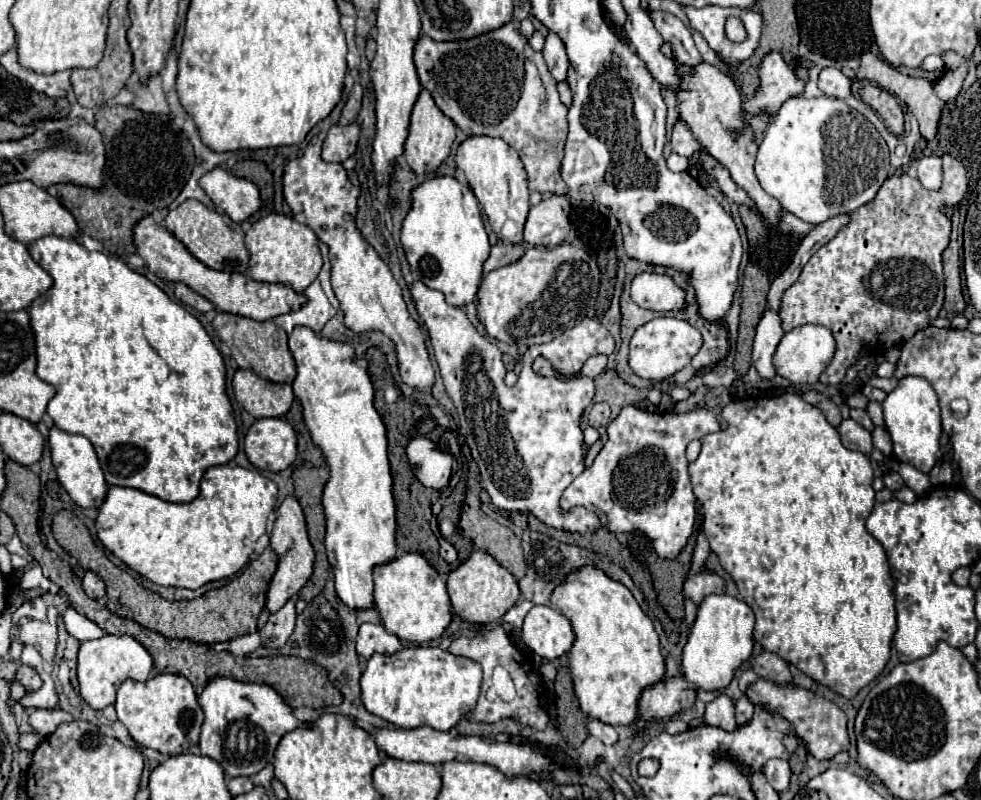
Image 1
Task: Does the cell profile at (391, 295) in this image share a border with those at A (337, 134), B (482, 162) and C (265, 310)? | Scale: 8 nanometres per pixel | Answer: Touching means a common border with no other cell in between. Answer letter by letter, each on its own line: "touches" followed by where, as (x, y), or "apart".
A: touches (324, 159)
B: apart
C: apart

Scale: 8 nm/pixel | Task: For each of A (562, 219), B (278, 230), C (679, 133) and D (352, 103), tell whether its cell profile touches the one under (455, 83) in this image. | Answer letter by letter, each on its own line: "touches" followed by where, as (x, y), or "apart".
A: touches (556, 194)
B: apart
C: apart
D: apart

